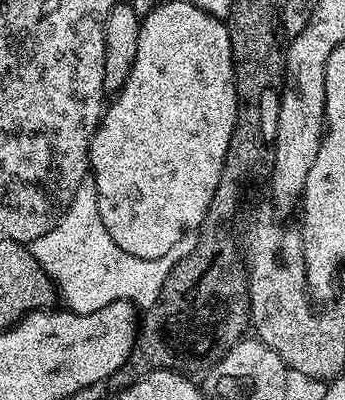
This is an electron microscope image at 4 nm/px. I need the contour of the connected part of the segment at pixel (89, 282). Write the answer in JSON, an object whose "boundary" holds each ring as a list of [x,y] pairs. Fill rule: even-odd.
{"boundary":[[[89,175],[81,180],[77,194],[57,224],[32,241],[31,248],[39,267],[43,267],[45,274],[53,280],[60,300],[65,300],[64,308],[79,315],[91,315],[119,299],[131,301],[138,307],[153,305],[175,264],[173,253],[159,259],[127,255],[127,251],[107,235],[107,227],[103,227],[99,215],[97,188]]]}

